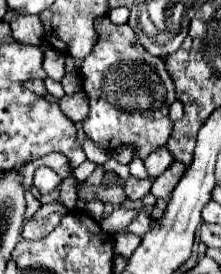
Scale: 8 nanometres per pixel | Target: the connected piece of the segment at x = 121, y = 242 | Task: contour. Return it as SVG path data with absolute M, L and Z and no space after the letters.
M120 234L114 238L116 254L122 254L122 256L130 256L130 252L134 252L134 248L138 248L138 244L140 244L140 236L136 236L136 234Z

